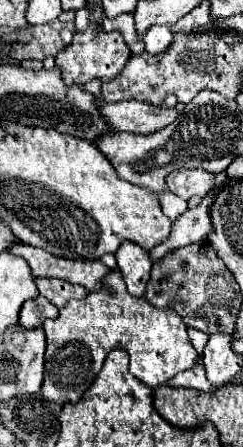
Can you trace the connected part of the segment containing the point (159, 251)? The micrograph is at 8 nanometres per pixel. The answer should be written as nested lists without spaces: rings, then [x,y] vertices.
[[[213,191],[203,197],[203,201],[195,209],[187,209],[177,221],[173,221],[169,239],[161,241],[157,247],[153,247],[151,259],[153,263],[159,261],[167,251],[189,245],[189,243],[199,243],[205,241],[209,235],[209,203],[213,203]]]

